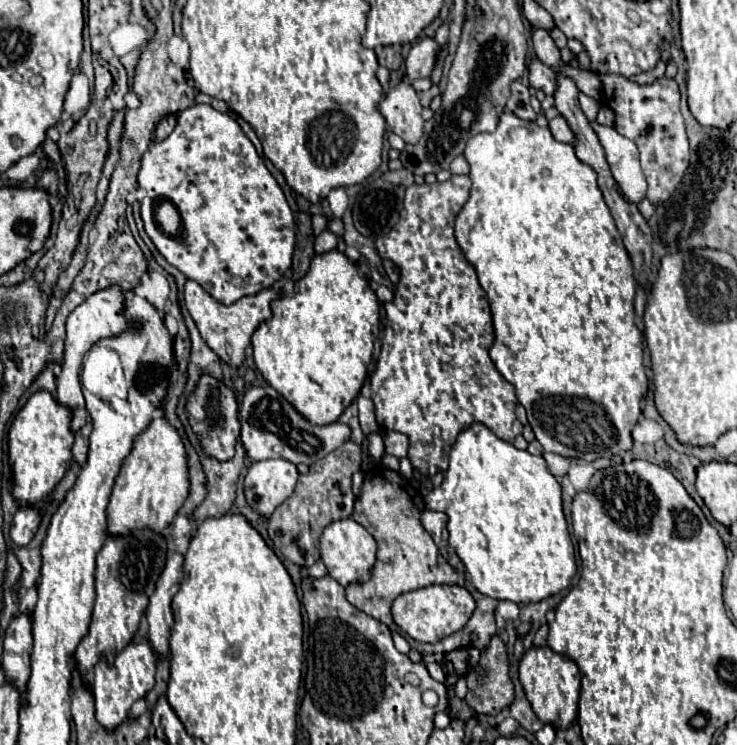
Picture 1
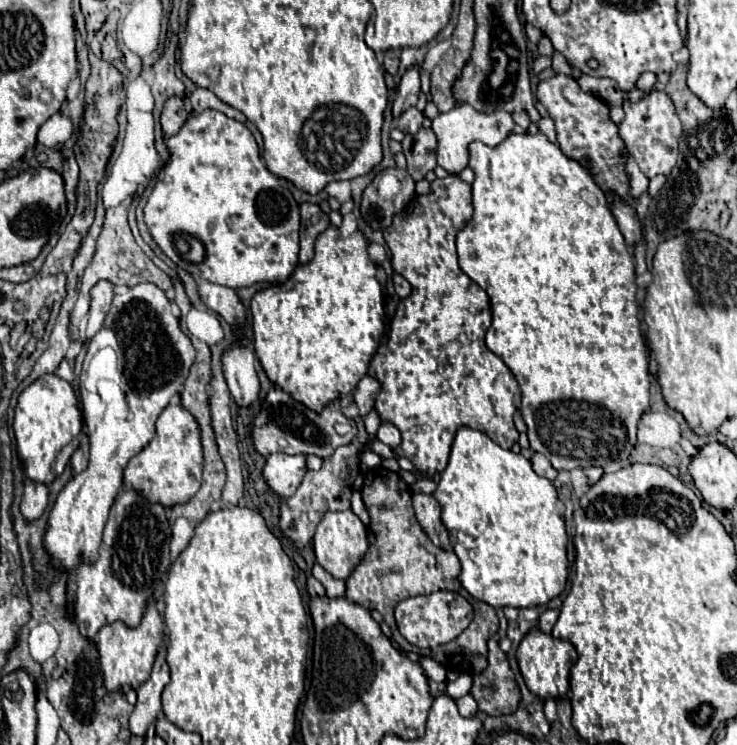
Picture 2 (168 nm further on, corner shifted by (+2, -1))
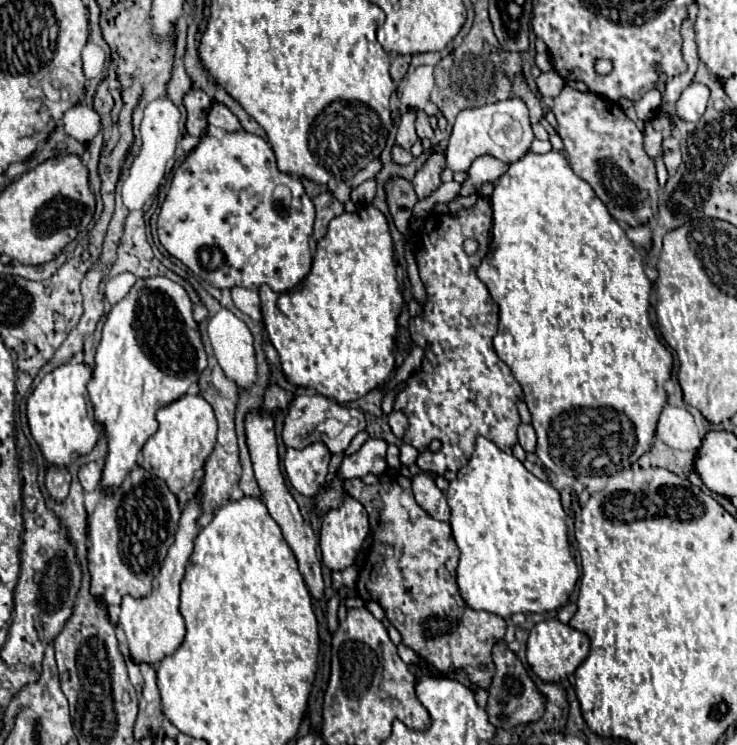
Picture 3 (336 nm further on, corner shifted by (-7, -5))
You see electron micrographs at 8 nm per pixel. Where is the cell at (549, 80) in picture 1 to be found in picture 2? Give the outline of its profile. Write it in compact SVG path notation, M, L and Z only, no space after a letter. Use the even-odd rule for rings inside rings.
M561 73L549 77L547 81L539 81L537 99L547 107L551 119L555 121L561 151L575 161L579 161L581 157L591 159L589 171L591 175L595 175L593 179L603 189L609 203L613 195L619 195L631 203L631 197L627 195L627 175L623 173L621 159L619 159L619 153L625 151L625 145L617 133L617 125L607 115L609 113L607 105L599 97L581 91L575 79Z

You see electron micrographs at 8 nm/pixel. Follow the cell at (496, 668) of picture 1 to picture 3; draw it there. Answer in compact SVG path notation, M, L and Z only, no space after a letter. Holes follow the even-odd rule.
M498 641L494 645L492 659L494 659L494 665L496 665L496 673L494 673L492 685L488 689L488 707L486 707L492 725L500 727L500 729L514 729L518 725L538 721L546 711L546 699L538 691L534 681L530 679L522 661L508 649L508 645L504 641Z

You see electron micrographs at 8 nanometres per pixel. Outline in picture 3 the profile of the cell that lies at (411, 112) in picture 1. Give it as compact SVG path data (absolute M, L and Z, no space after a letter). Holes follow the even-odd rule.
M420 111L420 113L416 115L416 133L418 133L420 139L424 139L424 137L434 139L434 131L432 131L432 127L430 127L430 117L428 117L424 111Z

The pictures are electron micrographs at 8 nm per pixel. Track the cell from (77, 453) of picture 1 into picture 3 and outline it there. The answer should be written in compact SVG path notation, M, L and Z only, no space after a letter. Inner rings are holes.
M84 463L78 469L78 479L80 479L86 493L100 489L100 477L102 477L102 471L96 463Z

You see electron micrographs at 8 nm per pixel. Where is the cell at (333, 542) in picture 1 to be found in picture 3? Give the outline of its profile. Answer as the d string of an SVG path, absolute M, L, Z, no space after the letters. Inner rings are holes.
M346 495L344 501L340 503L340 507L330 509L322 519L322 529L320 529L322 563L332 571L348 569L354 563L354 559L356 559L368 531L370 531L370 523L368 523L368 513L366 513L364 505L360 501L356 501L354 497Z

